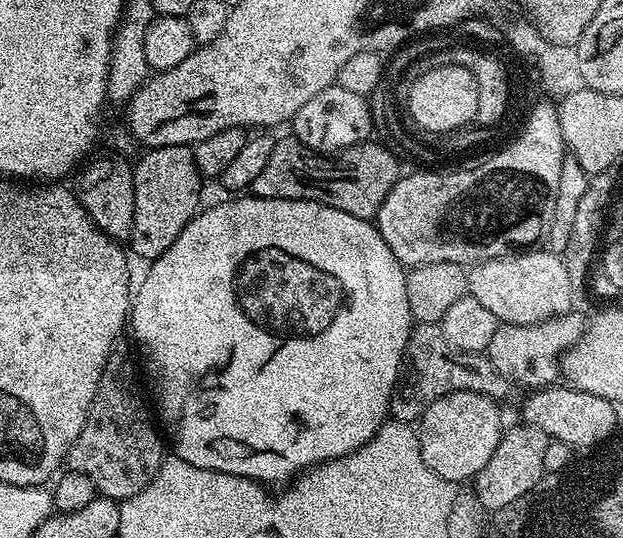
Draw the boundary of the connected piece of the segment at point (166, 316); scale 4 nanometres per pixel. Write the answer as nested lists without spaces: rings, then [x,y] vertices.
[[[251,194],[228,199],[232,200],[226,201],[225,204],[216,204],[213,208],[206,209],[207,207],[205,207],[203,210],[197,211],[192,221],[178,234],[178,238],[174,238],[174,246],[170,246],[170,250],[166,250],[166,254],[162,254],[157,260],[151,261],[147,265],[148,273],[145,274],[140,289],[135,289],[134,299],[130,305],[130,330],[132,328],[137,342],[148,351],[148,356],[152,359],[153,366],[156,367],[152,372],[152,392],[156,395],[156,408],[160,411],[161,421],[159,420],[159,423],[162,428],[162,423],[164,423],[163,431],[166,436],[166,431],[168,431],[167,439],[170,441],[170,448],[174,455],[190,462],[190,466],[226,474],[238,474],[265,486],[280,483],[283,485],[299,476],[300,473],[306,472],[318,464],[325,464],[327,460],[337,460],[342,456],[349,456],[354,450],[361,448],[380,429],[381,424],[385,423],[386,417],[389,415],[388,404],[392,400],[392,393],[396,391],[398,381],[402,376],[404,351],[408,349],[408,339],[414,327],[414,321],[410,314],[410,302],[406,302],[406,268],[397,260],[395,254],[390,250],[390,246],[386,246],[380,229],[376,227],[375,223],[362,218],[354,218],[354,214],[326,208],[323,204],[315,204],[313,200],[267,200]]]

